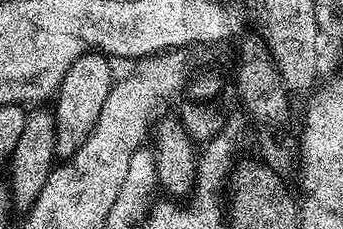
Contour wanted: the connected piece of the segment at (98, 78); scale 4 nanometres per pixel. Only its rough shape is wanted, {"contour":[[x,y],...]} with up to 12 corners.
{"contour":[[81,55],[56,92],[59,160],[96,129],[116,82],[111,60]]}

